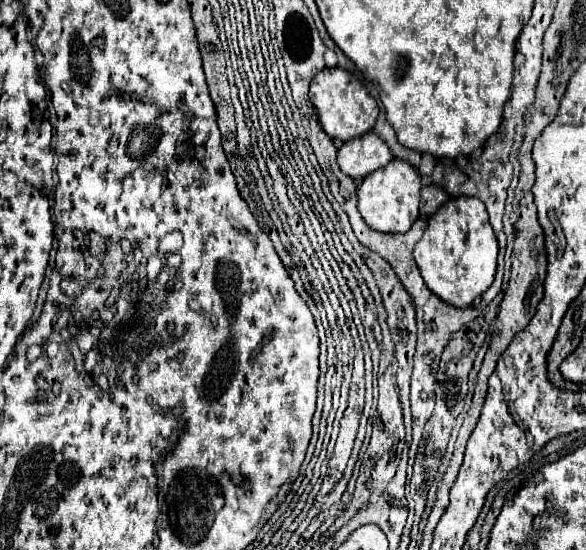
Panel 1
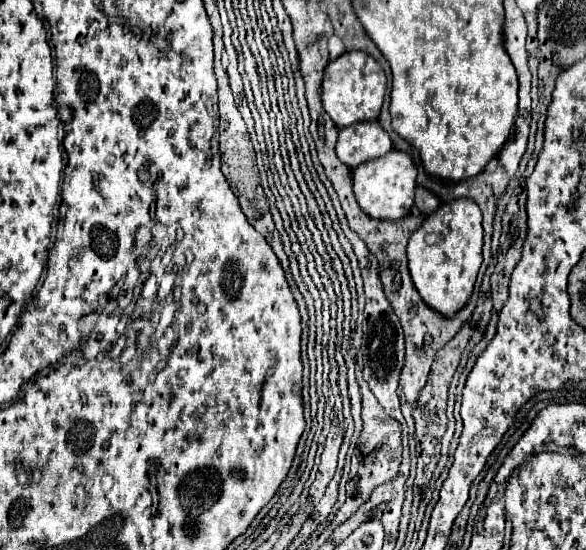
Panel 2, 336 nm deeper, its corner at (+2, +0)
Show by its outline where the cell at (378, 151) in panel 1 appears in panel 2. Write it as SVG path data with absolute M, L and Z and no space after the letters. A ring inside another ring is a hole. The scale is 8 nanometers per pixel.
M363 121L339 129L337 157L351 169L389 153L391 149L393 143L377 121Z

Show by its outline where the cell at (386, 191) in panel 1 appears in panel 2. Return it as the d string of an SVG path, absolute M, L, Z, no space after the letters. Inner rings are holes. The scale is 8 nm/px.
M391 149L387 155L361 163L353 169L353 193L357 197L359 207L373 219L387 219L397 221L405 215L409 215L413 205L413 193L415 193L415 179L417 169L411 161L411 157L403 151Z

